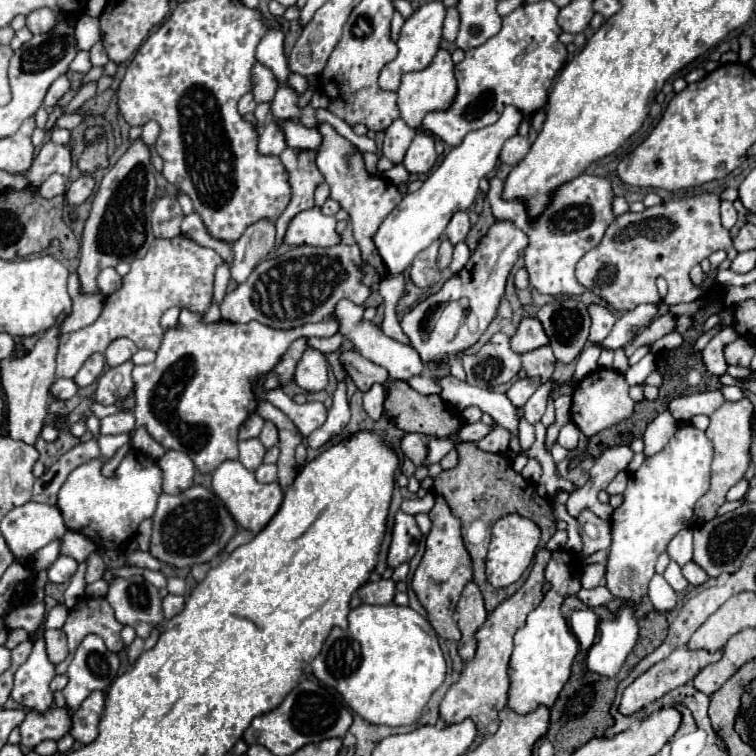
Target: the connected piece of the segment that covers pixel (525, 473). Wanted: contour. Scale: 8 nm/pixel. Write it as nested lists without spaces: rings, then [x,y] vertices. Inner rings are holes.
[[[528,459],[526,467],[522,469],[522,477],[524,477],[526,481],[538,481],[540,475],[542,475],[542,467],[540,467],[540,463],[538,463],[536,459]]]

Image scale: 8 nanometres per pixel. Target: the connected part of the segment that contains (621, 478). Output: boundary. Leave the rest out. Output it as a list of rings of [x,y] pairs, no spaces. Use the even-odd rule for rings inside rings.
[[[626,471],[618,473],[618,475],[612,479],[612,483],[606,487],[606,493],[608,493],[608,495],[622,493],[622,491],[624,491],[624,487],[626,487],[626,481],[628,481],[628,473],[626,473]]]

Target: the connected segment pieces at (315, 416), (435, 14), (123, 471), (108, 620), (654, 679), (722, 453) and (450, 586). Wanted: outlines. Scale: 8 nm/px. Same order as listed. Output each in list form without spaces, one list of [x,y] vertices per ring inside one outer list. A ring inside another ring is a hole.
[[[274,389],[274,393],[266,393],[266,401],[276,405],[280,411],[284,411],[304,437],[308,437],[314,429],[318,429],[326,421],[328,411],[320,401],[306,401],[304,405],[298,405],[288,395],[284,395],[282,389]]]
[[[430,1],[430,3],[424,3],[410,19],[406,19],[402,33],[400,33],[400,39],[398,39],[398,49],[400,49],[398,57],[394,61],[390,61],[380,73],[380,87],[384,91],[396,91],[400,87],[402,73],[420,71],[420,69],[426,69],[432,63],[434,55],[440,49],[444,17],[446,17],[446,7],[442,5],[442,1]]]
[[[134,447],[124,455],[114,477],[102,475],[104,461],[106,459],[90,459],[88,463],[78,465],[58,491],[56,507],[62,513],[68,531],[86,535],[106,551],[124,553],[130,541],[134,541],[138,525],[154,515],[156,499],[162,493],[162,469],[156,459],[136,451]]]
[[[84,597],[80,599],[68,615],[68,621],[64,625],[64,633],[68,635],[68,647],[70,647],[70,655],[56,665],[56,673],[66,673],[76,647],[82,643],[82,639],[90,633],[98,633],[106,647],[112,653],[118,653],[124,649],[124,641],[120,637],[120,629],[122,625],[116,621],[114,611],[110,609],[108,601],[104,597]]]
[[[684,647],[672,651],[670,657],[666,657],[666,659],[660,661],[660,663],[656,663],[654,667],[650,667],[644,675],[640,675],[632,685],[628,685],[628,687],[624,689],[618,711],[620,711],[622,715],[634,715],[634,713],[640,711],[646,703],[652,703],[654,699],[660,699],[662,695],[670,693],[672,689],[690,683],[706,665],[716,663],[720,657],[722,657],[722,649],[716,651],[716,653],[708,653],[708,651],[690,651],[690,649],[684,649]]]
[[[744,397],[738,403],[726,401],[720,409],[716,409],[710,415],[710,425],[706,429],[706,437],[714,445],[714,459],[712,459],[712,485],[704,497],[698,499],[694,507],[696,523],[702,525],[710,519],[716,517],[716,511],[720,505],[726,501],[726,493],[730,487],[734,487],[746,473],[748,463],[750,463],[750,443],[752,443],[752,419],[754,419],[754,409],[752,403]]]
[[[436,497],[436,505],[430,511],[430,519],[432,519],[432,529],[426,537],[424,557],[412,577],[412,589],[418,601],[422,603],[422,607],[426,609],[428,621],[434,627],[434,631],[444,639],[460,641],[460,631],[456,621],[452,619],[452,613],[464,585],[472,581],[472,561],[460,535],[460,521],[450,513],[450,507],[442,497]]]

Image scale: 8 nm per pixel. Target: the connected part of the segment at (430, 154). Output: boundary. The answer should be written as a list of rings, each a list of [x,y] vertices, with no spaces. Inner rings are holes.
[[[418,131],[402,159],[402,165],[408,173],[422,175],[434,167],[436,159],[438,159],[438,155],[434,151],[434,139],[430,135],[424,135]]]

